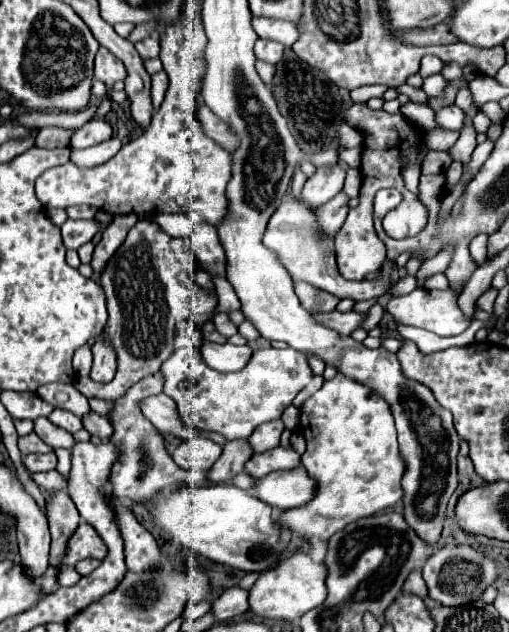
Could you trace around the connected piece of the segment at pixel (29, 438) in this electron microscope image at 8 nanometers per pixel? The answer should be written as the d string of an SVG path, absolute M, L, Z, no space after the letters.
M28 433L24 437L18 437L18 449L22 451L22 455L28 455L28 453L48 453L48 451L52 451L44 441L40 441L40 437L36 433Z

